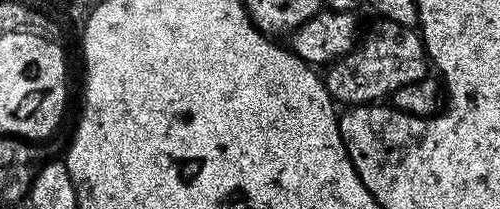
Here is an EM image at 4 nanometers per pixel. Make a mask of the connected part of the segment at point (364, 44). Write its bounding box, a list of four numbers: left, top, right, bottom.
[325,18,429,105]

